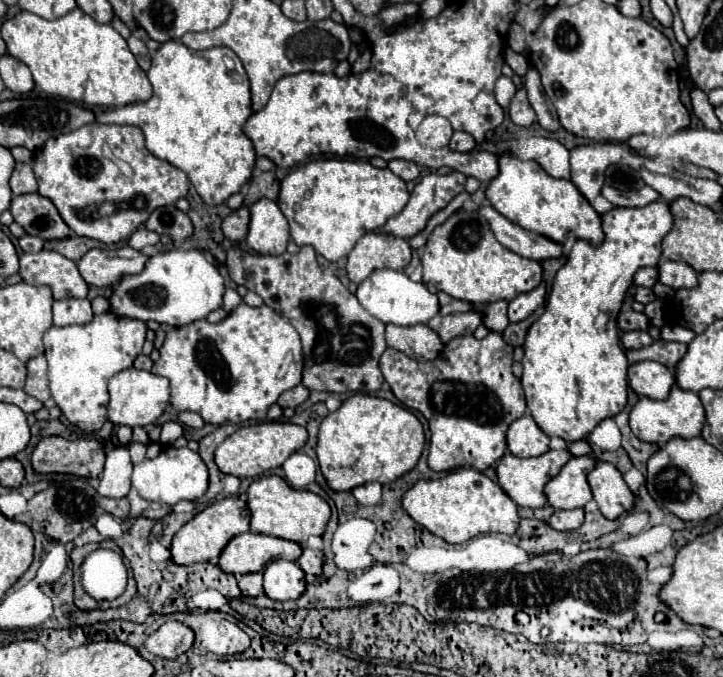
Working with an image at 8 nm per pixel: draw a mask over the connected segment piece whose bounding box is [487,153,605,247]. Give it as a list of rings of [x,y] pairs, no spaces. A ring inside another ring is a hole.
[[[503,153],[499,157],[499,175],[487,185],[487,199],[509,221],[527,231],[545,235],[555,243],[565,243],[569,233],[575,239],[585,239],[595,247],[605,239],[599,213],[595,213],[575,183],[569,179],[553,179],[539,167],[539,163],[519,161],[509,153]]]

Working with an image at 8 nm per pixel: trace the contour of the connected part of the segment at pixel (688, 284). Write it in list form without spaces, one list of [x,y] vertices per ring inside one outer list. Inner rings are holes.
[[[663,261],[659,263],[659,281],[673,289],[697,287],[697,271],[685,261]]]

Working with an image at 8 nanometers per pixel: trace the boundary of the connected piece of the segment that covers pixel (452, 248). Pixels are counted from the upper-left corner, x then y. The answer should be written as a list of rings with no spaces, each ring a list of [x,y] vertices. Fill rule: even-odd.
[[[455,211],[443,225],[435,227],[421,255],[423,283],[433,291],[443,291],[455,299],[475,305],[487,305],[499,299],[511,301],[519,293],[533,291],[541,279],[543,269],[539,261],[525,259],[505,249],[491,233],[487,219],[477,211]]]

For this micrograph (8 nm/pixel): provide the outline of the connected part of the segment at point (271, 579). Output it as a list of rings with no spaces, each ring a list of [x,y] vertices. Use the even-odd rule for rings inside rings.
[[[277,559],[271,561],[263,573],[265,577],[265,595],[275,601],[289,601],[289,599],[299,599],[305,589],[305,573],[295,561],[285,561]]]

